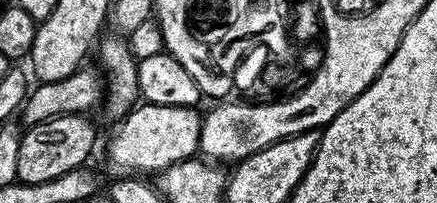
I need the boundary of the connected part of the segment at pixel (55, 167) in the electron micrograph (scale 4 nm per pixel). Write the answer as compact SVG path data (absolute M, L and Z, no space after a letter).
M87 115L59 116L41 124L33 124L20 138L18 146L17 181L22 184L37 184L58 179L70 170L87 165L88 155L96 144L96 128Z

